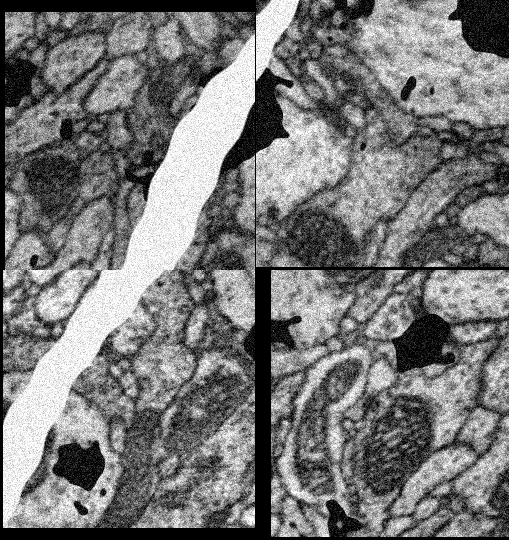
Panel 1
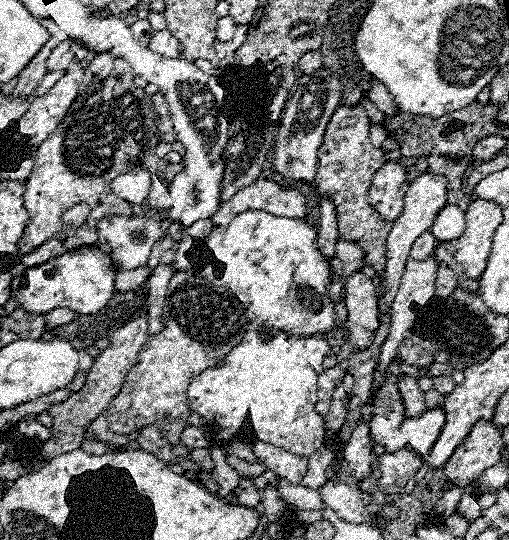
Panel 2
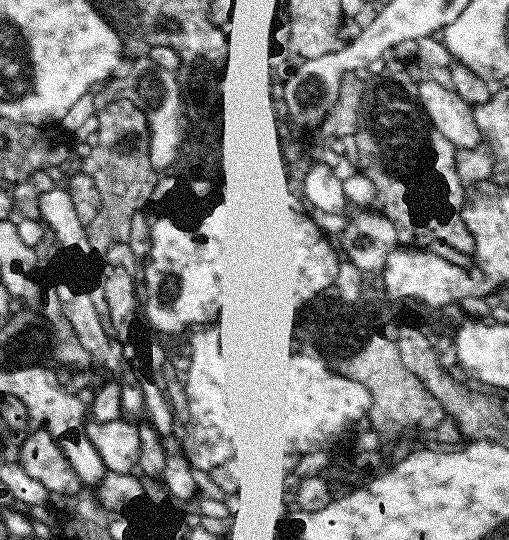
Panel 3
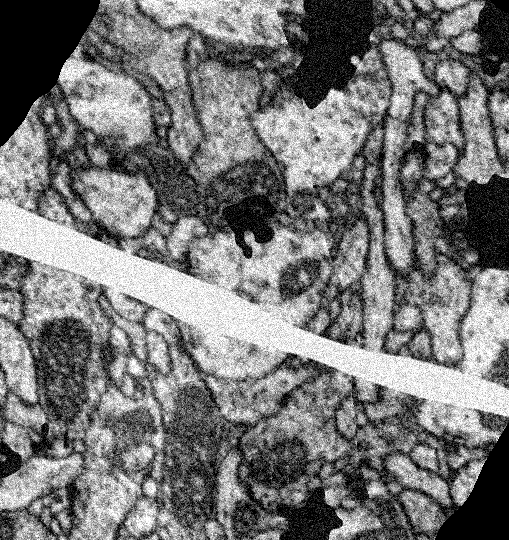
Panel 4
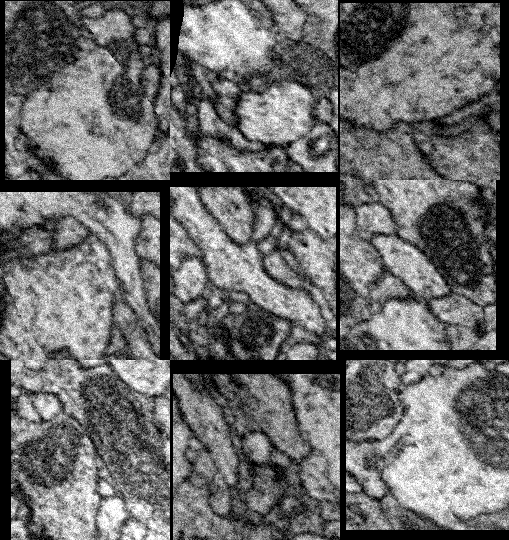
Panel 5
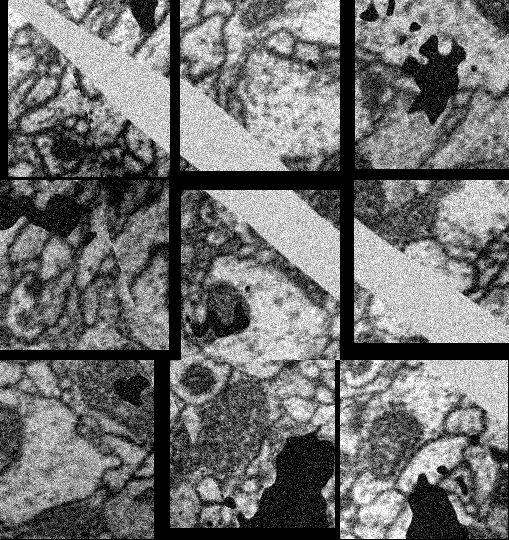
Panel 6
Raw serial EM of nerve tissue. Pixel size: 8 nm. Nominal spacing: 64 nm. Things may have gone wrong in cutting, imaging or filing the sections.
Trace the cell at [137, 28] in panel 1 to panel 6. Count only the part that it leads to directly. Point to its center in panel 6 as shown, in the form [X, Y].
[219, 2]

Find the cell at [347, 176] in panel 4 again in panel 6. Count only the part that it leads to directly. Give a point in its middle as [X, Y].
[205, 216]

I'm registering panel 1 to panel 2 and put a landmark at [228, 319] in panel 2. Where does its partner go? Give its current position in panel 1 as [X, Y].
[308, 227]

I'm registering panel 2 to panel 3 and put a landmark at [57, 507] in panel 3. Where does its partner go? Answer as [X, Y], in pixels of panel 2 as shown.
[445, 485]

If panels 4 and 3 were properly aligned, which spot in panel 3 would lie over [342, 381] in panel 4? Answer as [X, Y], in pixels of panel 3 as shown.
[102, 230]

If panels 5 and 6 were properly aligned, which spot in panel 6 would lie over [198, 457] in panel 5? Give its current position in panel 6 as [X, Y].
[111, 271]

